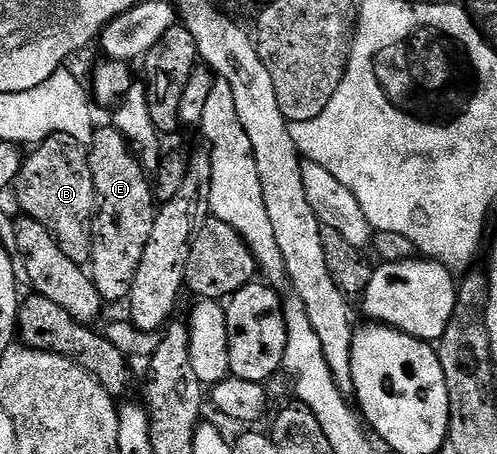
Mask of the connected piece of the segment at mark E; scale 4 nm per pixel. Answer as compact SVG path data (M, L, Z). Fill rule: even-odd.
M101 126L95 132L87 152L90 173L94 177L97 206L92 221L90 274L105 304L123 304L132 292L142 253L146 253L150 229L154 229L158 207L145 168L129 147L124 134L116 130L115 126Z

